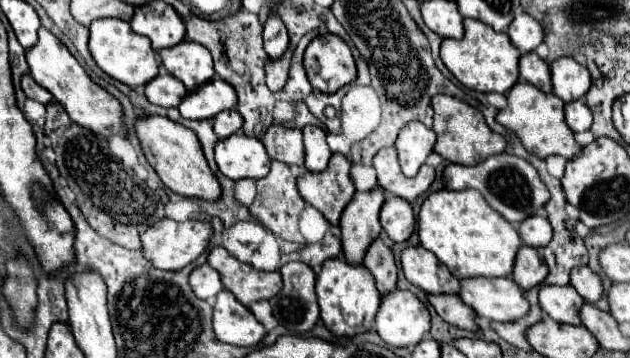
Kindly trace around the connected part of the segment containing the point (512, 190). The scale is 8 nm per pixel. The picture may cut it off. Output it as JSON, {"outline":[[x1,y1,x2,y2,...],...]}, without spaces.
{"outline":[[507,152,489,156,487,160,475,166,447,164,447,168,443,170,443,184,449,190,465,190,465,188,479,190,483,198,487,200,487,204,493,210,497,210,501,216,505,216,505,220,509,220,513,226,519,226,525,218,537,214,539,208,543,208,551,198,535,166,531,166,525,158,519,158]]}

